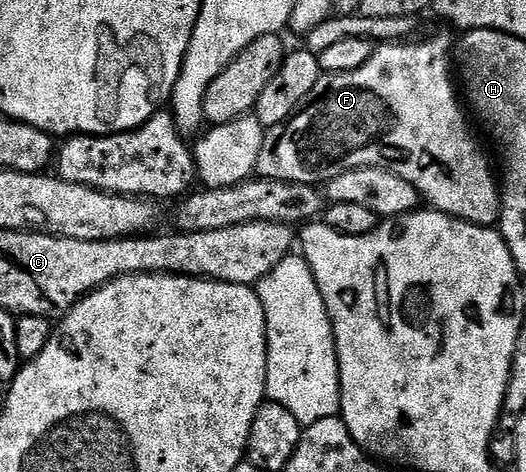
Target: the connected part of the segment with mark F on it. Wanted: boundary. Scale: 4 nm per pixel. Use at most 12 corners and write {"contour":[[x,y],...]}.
{"contour":[[455,37],[378,44],[264,130],[256,176],[386,169],[496,226]]}

